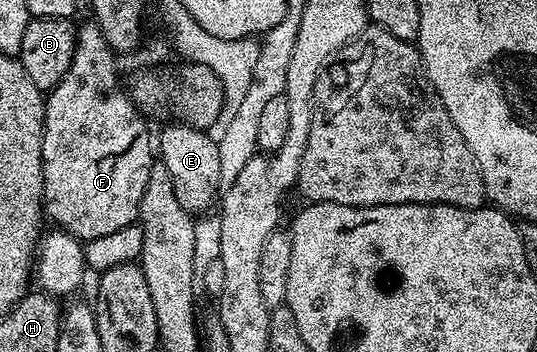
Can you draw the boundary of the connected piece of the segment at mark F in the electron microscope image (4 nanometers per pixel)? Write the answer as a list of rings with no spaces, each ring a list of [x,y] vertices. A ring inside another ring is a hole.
[[[88,21],[78,27],[78,44],[74,47],[74,56],[72,65],[68,73],[56,84],[53,91],[45,96],[46,116],[42,126],[42,172],[44,173],[44,185],[42,186],[42,197],[44,200],[44,211],[47,216],[55,219],[57,226],[73,235],[79,241],[95,239],[96,237],[105,237],[107,233],[116,233],[116,229],[124,229],[128,224],[135,222],[139,218],[138,210],[144,197],[144,185],[148,185],[148,173],[152,156],[150,156],[150,147],[152,151],[152,139],[150,143],[150,131],[147,120],[141,111],[134,106],[134,102],[126,93],[123,80],[118,79],[118,67],[114,64],[116,53],[110,48],[108,41],[102,36],[102,30],[94,21]]]

